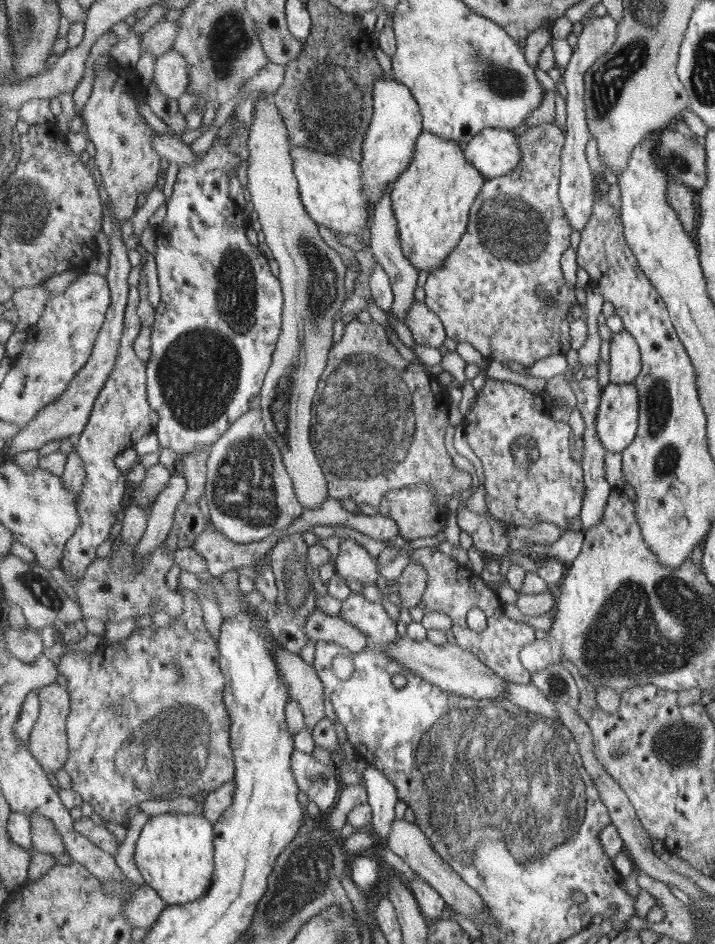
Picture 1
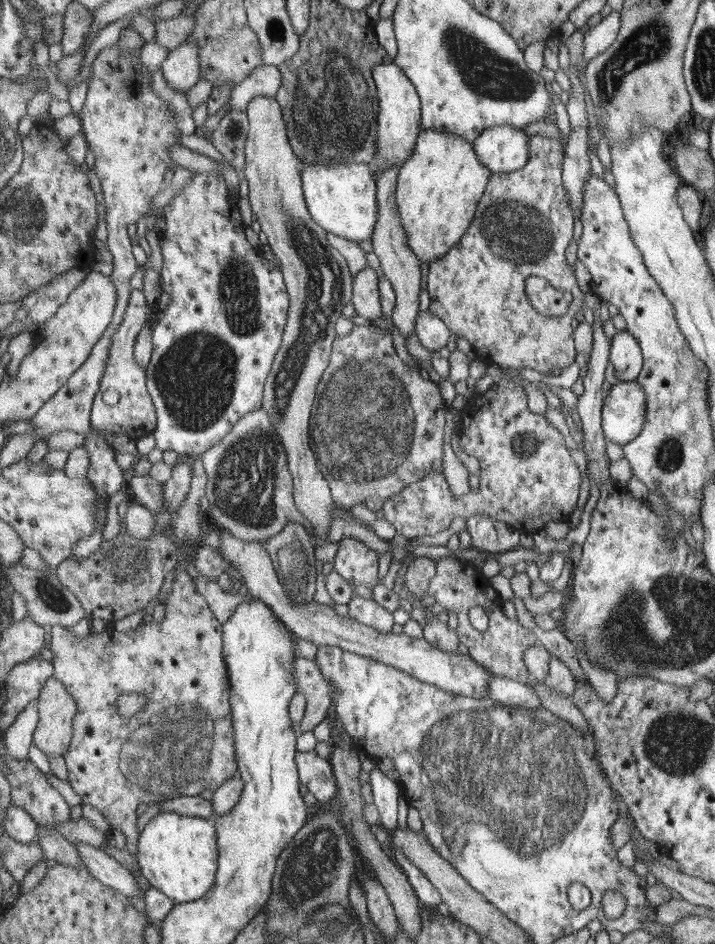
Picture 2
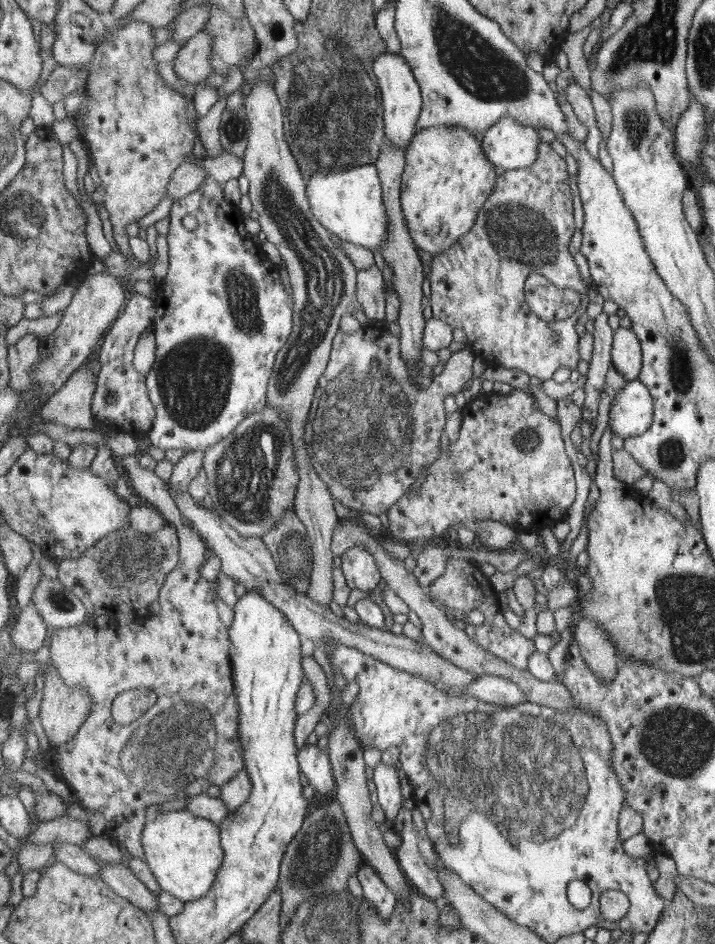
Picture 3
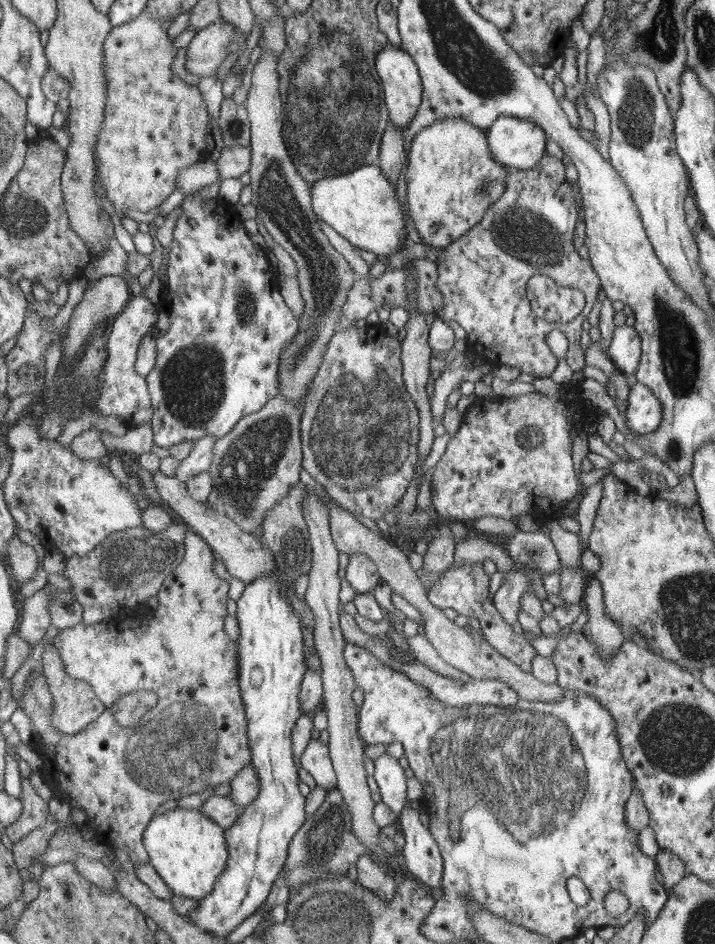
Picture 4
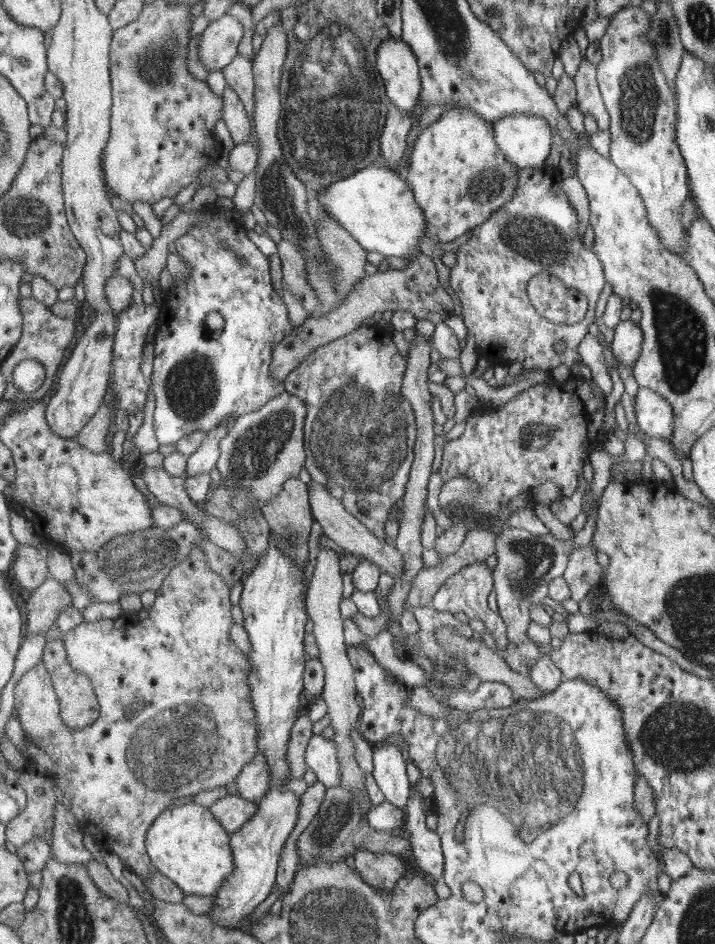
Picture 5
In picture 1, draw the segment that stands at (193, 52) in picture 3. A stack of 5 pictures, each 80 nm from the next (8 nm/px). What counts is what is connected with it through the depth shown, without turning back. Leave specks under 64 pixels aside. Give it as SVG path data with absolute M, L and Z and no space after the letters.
M172 48L160 55L154 64L154 80L166 98L182 96L189 86L189 68L184 55Z

